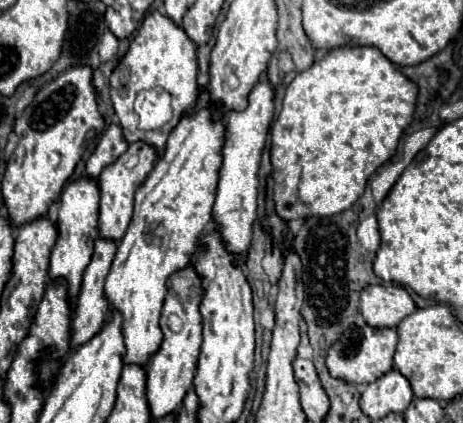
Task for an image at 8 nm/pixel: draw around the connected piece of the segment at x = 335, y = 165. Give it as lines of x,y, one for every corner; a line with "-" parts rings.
371,46
335,48
309,70
299,72
287,86
283,108
271,128
273,202
277,216
289,222
309,216
333,216
349,210
363,194
367,178
395,154
399,138
413,118
415,100
417,86

